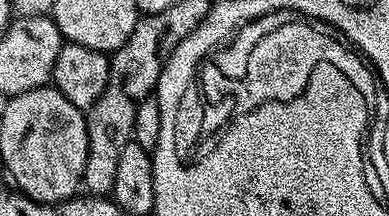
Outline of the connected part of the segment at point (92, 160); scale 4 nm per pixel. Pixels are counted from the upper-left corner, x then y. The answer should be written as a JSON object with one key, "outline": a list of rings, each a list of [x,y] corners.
{"outline":[[[127,41],[111,54],[106,91],[85,114],[88,149],[82,185],[91,196],[109,196],[113,192],[122,151],[132,140],[134,115],[138,115],[140,104],[153,96],[163,70],[160,65],[148,65],[148,57],[136,57],[136,45]]]}

